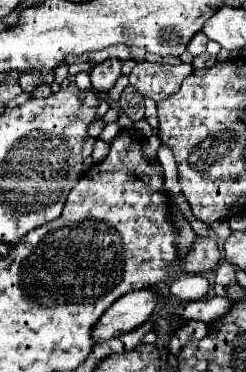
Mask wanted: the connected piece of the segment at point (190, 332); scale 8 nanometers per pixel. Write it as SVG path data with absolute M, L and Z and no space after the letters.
M189 320L185 326L181 326L177 333L170 340L169 348L172 355L177 355L185 342L189 340L201 340L209 332L207 324L201 320Z

